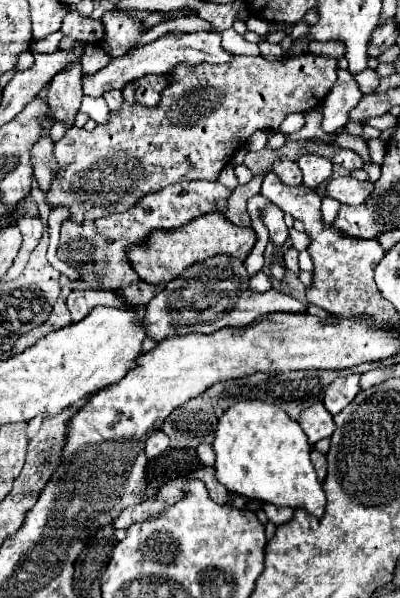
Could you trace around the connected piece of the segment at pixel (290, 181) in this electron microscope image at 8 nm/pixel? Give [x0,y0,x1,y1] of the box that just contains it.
[273,159,301,185]

